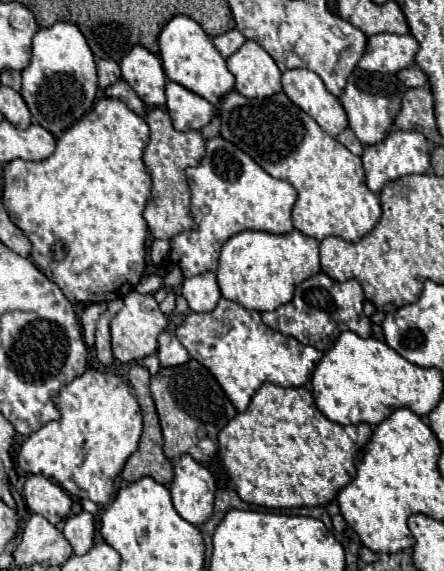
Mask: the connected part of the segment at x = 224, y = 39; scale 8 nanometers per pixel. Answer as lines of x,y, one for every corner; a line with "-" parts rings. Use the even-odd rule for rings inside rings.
233,28
233,30
229,30
229,32
221,34
221,36
215,36
213,38
213,44
217,46
217,50
221,52
223,58
229,58
233,52
237,52
243,46
245,40
247,38
237,28

